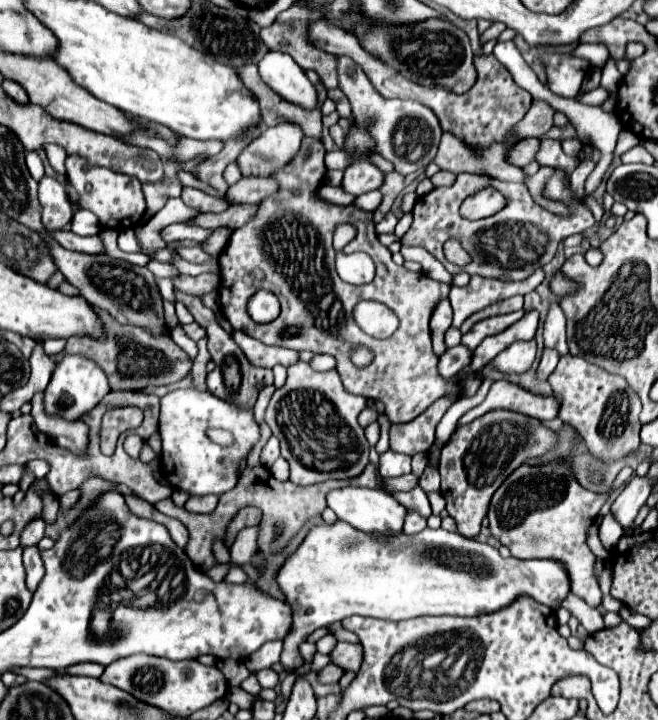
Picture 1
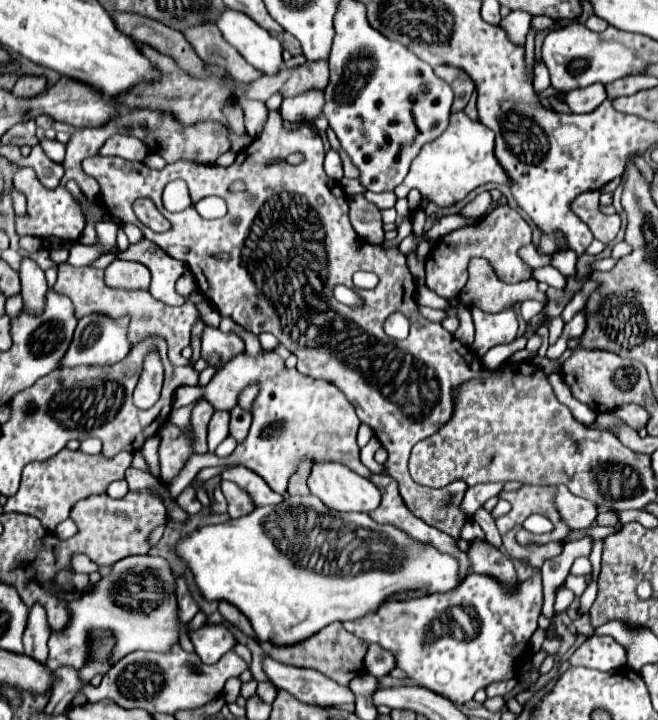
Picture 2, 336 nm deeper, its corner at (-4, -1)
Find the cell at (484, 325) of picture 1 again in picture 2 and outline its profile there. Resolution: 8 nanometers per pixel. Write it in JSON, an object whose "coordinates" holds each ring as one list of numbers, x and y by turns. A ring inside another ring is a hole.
{"coordinates":[[471,307,475,323,475,341,471,349,477,357,483,357,491,347,511,343,517,337,517,315,515,309,503,309,499,313,485,313,479,307]]}

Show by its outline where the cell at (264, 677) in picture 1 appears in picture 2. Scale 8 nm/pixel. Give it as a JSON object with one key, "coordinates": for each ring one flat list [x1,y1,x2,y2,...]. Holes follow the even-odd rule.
{"coordinates":[[259,683,257,695,259,695,265,703,273,703,275,697,277,697,277,687,275,687,273,683]]}

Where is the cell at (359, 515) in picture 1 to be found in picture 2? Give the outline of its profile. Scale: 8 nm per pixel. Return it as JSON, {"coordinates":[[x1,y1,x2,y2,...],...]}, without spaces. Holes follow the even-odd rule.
{"coordinates":[[317,461,317,463,313,463,311,473,307,477,307,485,309,485,309,491,313,495,317,495,329,509,335,509,335,511,361,511,361,513,367,513,367,511,373,511,375,507,379,507,379,503,381,503,379,489,367,477,357,475,347,465,335,463,335,461]]}

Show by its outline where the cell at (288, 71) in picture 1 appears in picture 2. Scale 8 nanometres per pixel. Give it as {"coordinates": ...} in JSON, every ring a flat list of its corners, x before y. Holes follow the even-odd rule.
{"coordinates":[[227,7,215,19,215,25,219,27,223,39,231,43,255,69,265,75,273,75,281,69,281,43,267,29,249,19,249,15]]}

